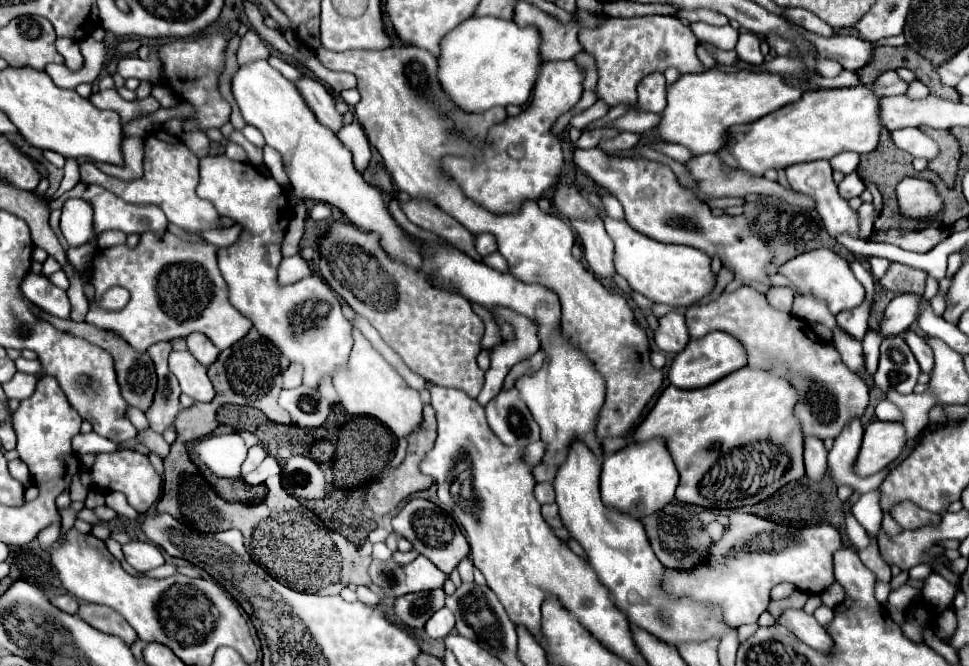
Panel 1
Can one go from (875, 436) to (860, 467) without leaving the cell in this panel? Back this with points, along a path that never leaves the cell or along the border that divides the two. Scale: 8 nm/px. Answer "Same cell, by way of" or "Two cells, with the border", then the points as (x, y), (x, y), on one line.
Same cell, by way of (875, 457)

